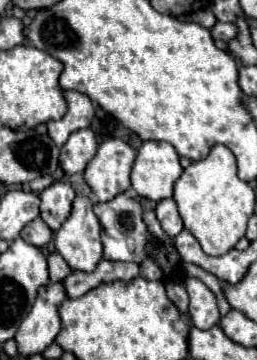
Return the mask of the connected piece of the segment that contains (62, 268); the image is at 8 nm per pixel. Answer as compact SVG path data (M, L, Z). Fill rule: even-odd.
M50 253L48 257L48 271L50 271L50 281L52 283L58 283L58 281L62 281L66 275L70 275L72 273L72 269L68 267L68 263L60 257L60 253Z

